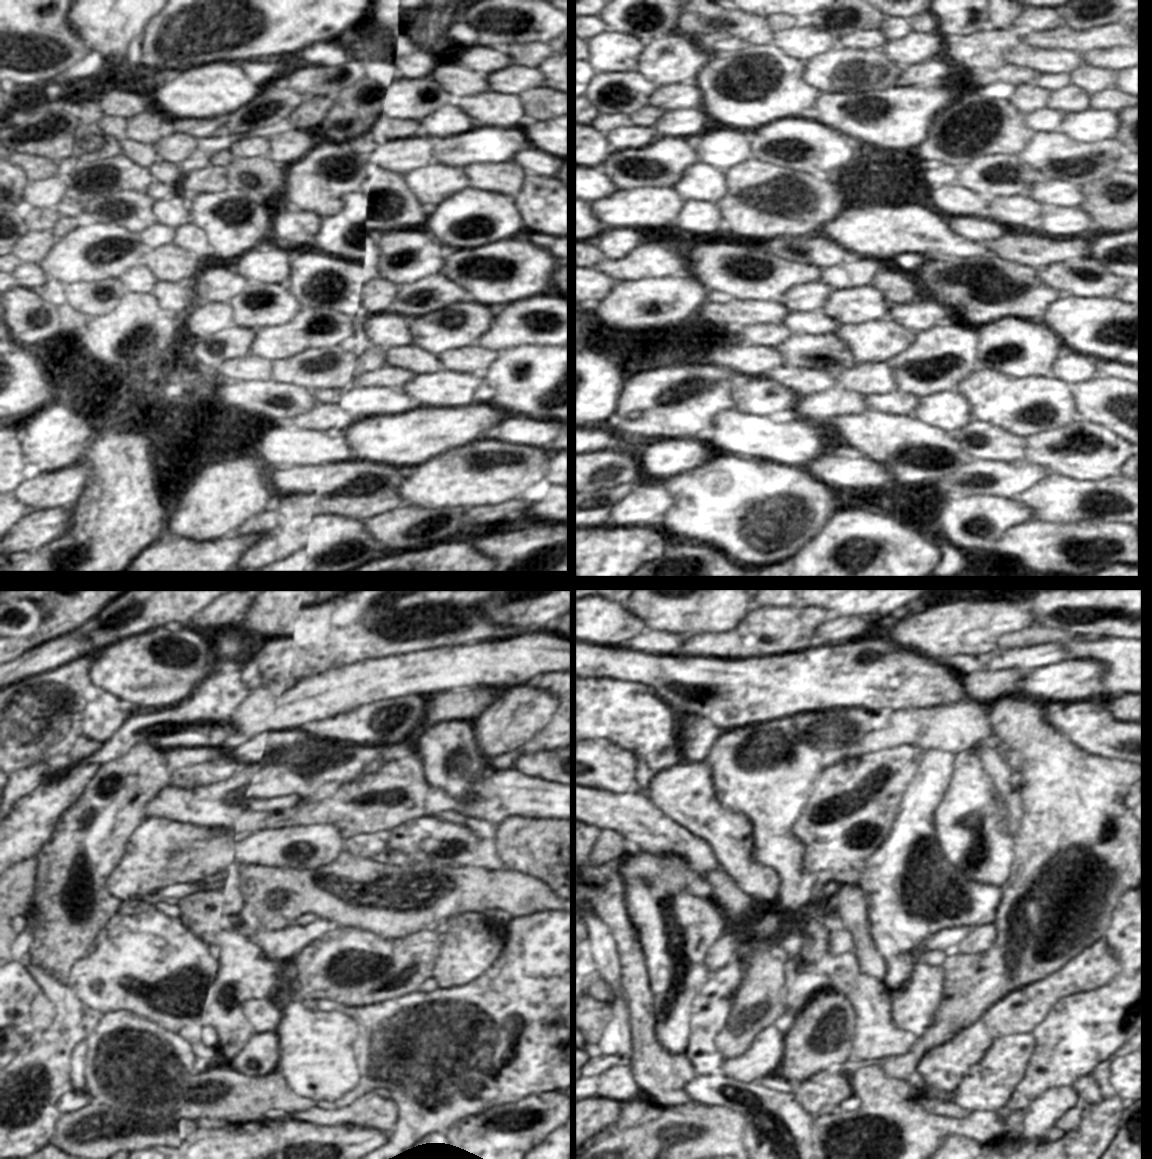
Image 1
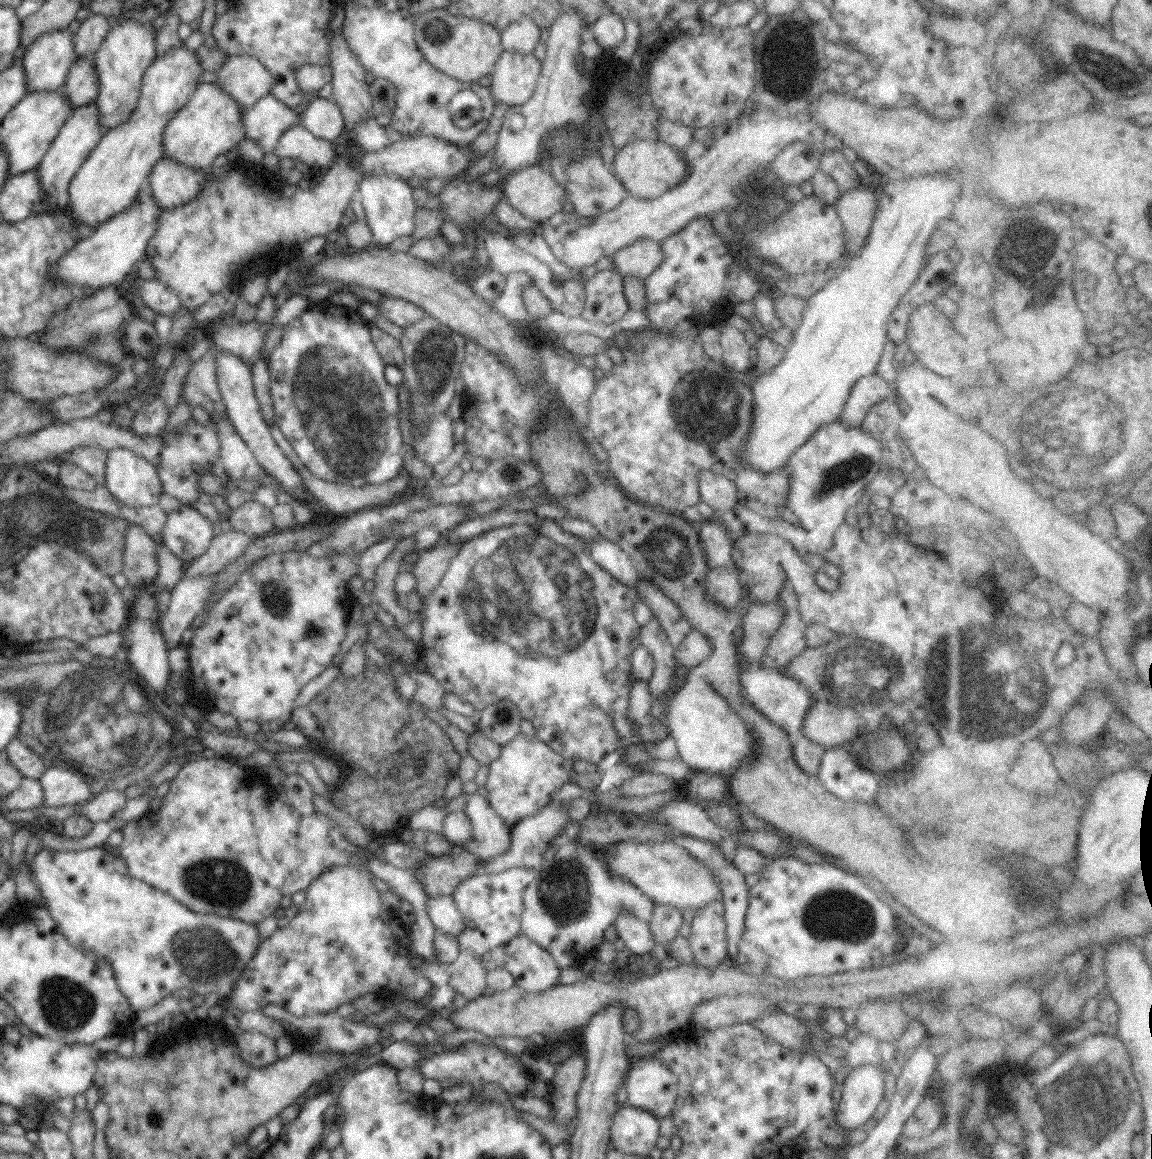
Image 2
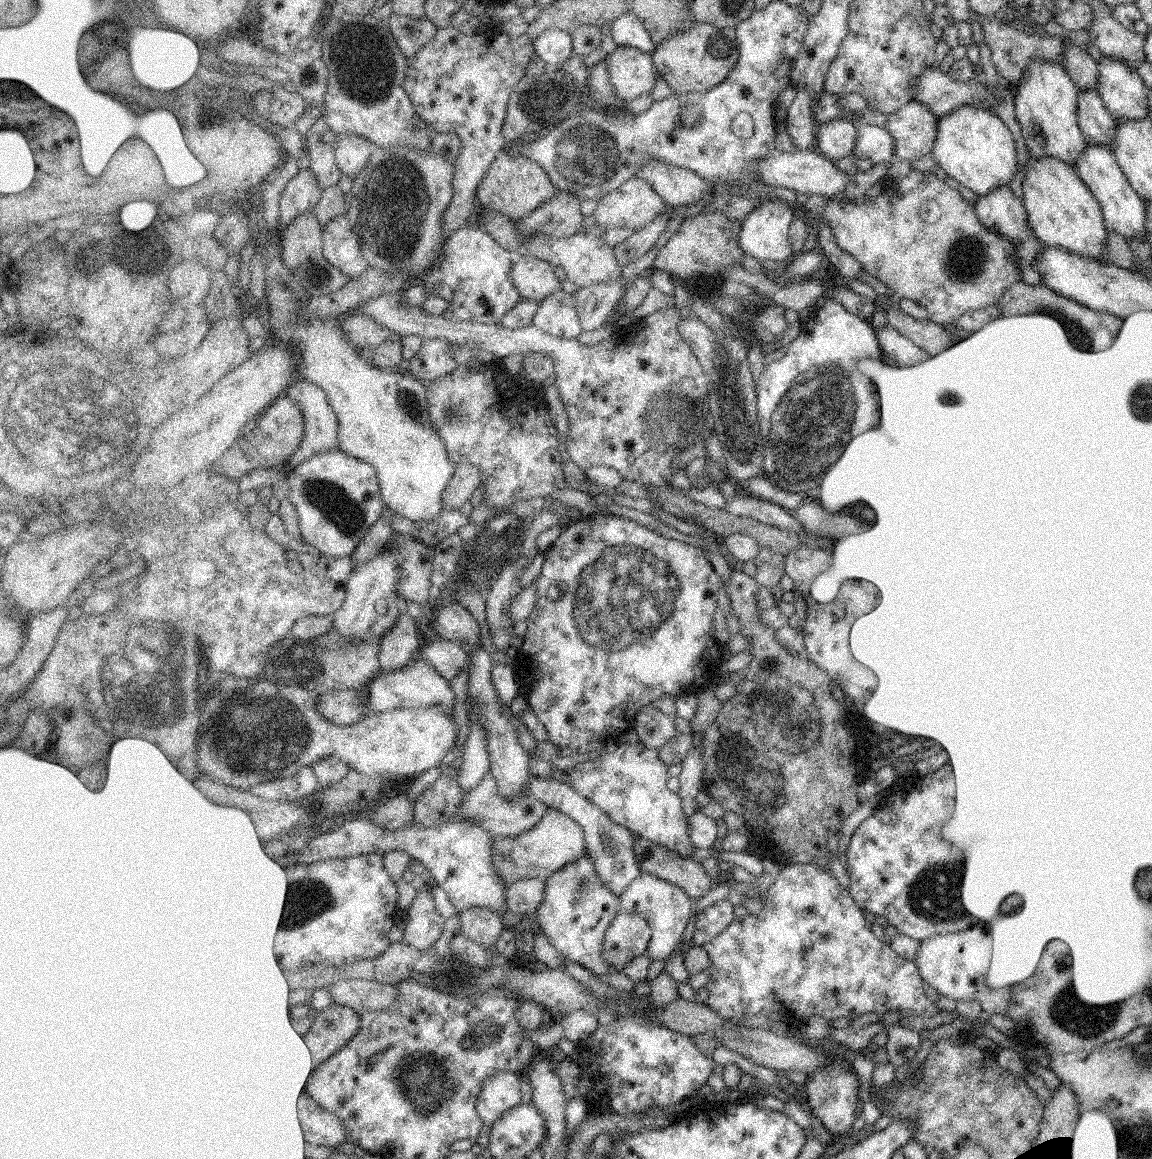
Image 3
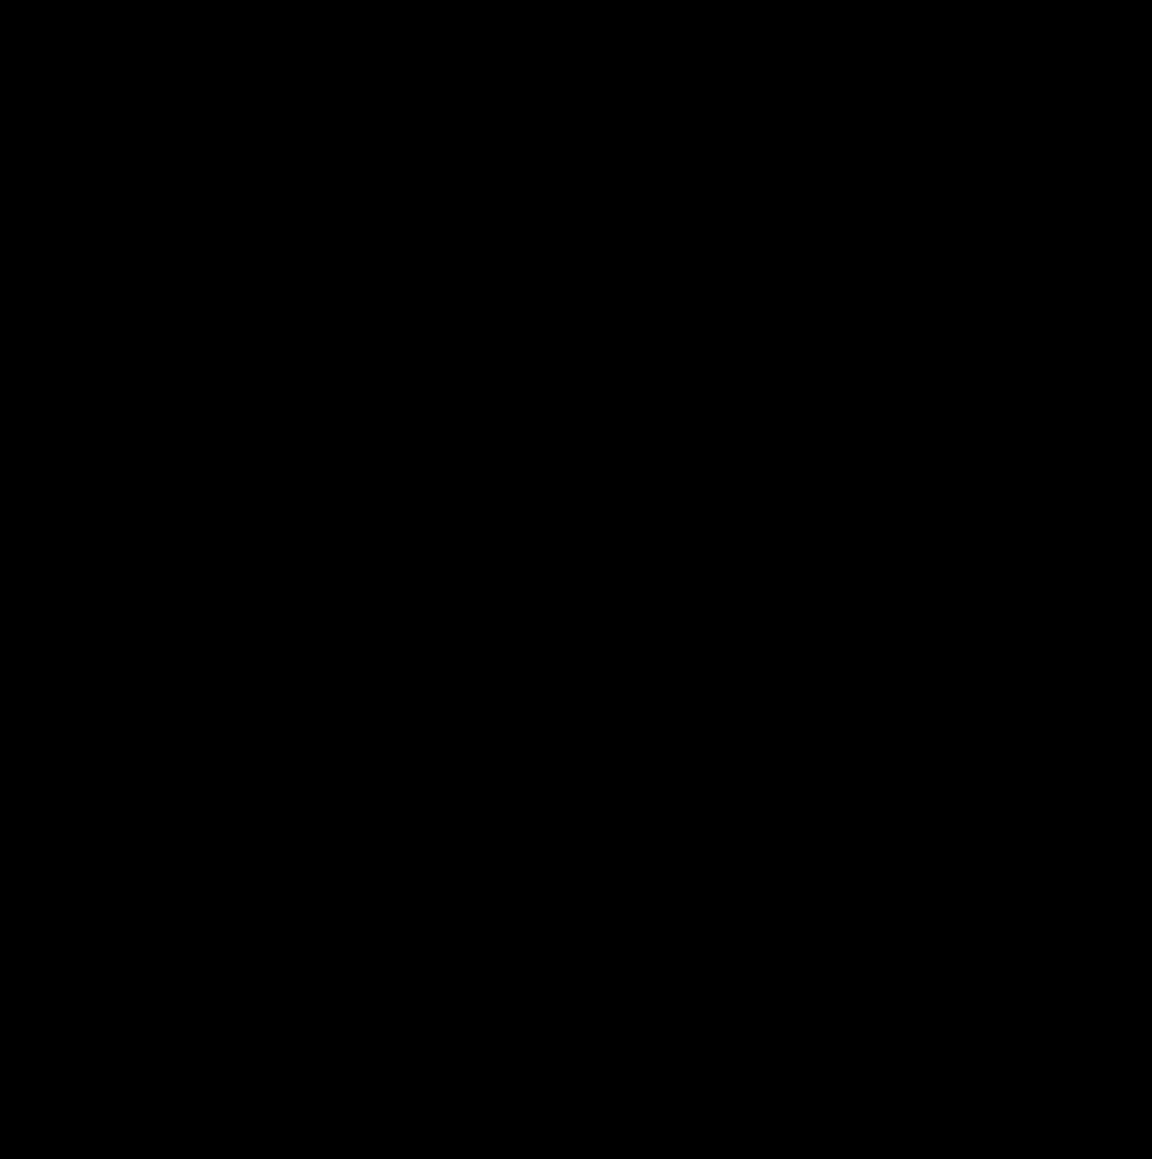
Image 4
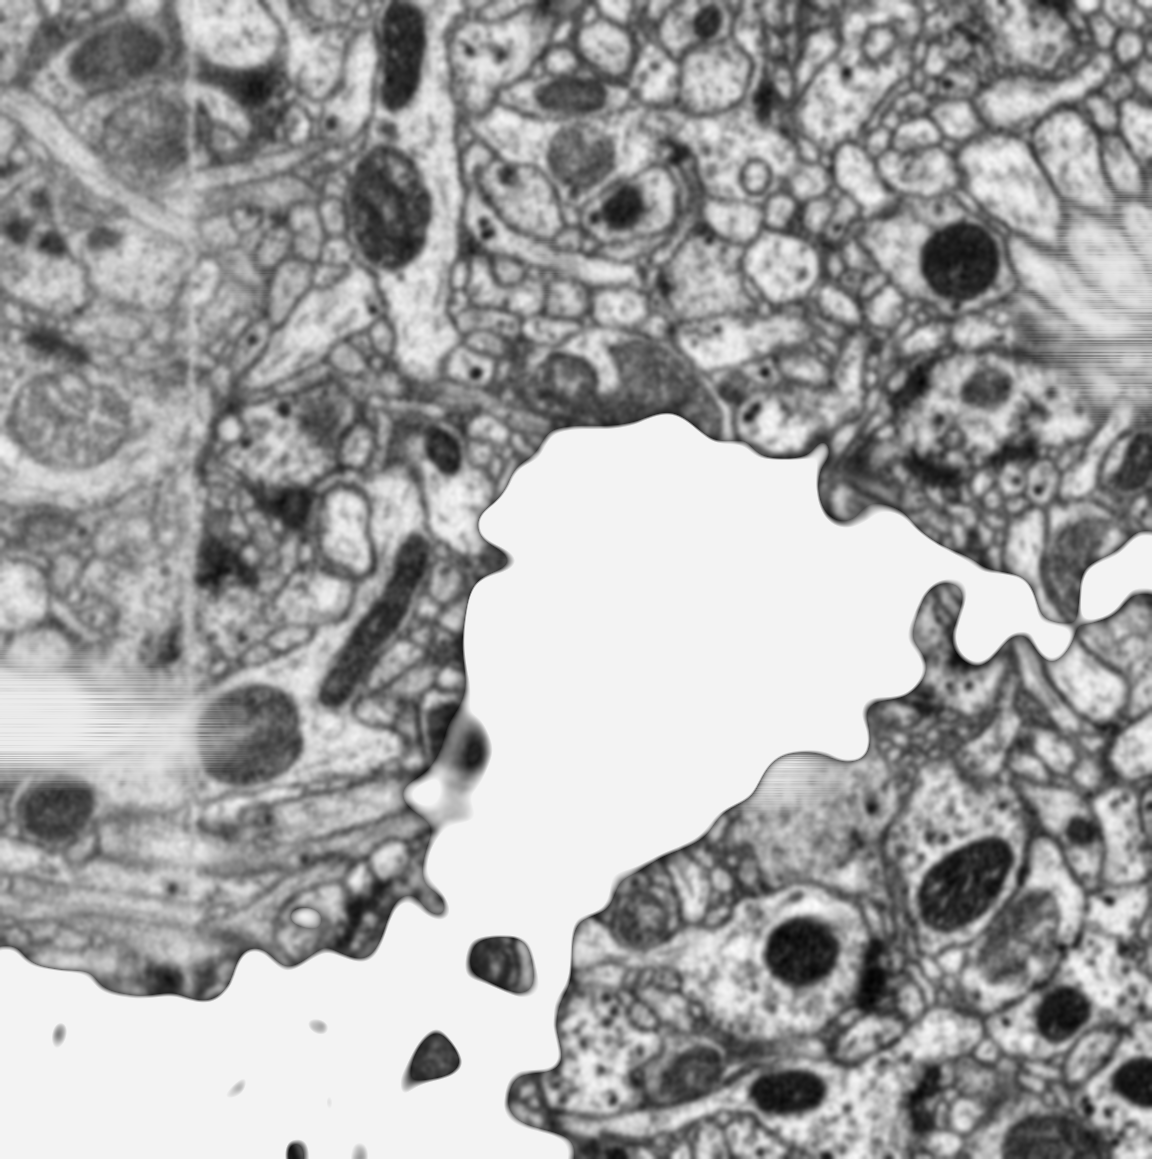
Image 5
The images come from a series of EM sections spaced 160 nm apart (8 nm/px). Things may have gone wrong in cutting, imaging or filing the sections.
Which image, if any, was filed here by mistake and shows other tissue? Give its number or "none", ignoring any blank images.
1

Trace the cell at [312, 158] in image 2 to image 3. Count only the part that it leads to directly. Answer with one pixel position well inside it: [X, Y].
[876, 143]

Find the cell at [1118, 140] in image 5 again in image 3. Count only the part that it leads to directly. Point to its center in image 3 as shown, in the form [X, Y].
[1100, 127]

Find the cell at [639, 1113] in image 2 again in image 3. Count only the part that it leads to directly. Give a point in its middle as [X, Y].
[521, 1133]

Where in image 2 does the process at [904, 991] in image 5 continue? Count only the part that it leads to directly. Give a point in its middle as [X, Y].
[254, 1051]

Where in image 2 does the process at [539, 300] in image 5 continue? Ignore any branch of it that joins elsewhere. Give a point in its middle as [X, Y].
[696, 281]

